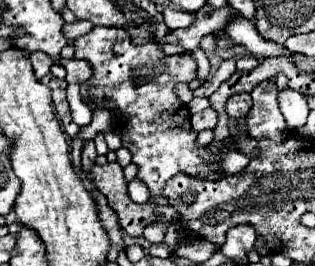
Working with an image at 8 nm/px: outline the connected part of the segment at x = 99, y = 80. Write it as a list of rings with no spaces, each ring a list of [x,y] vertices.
[[[95,26],[89,34],[83,34],[83,38],[77,38],[73,42],[77,60],[87,60],[93,68],[93,76],[89,78],[89,90],[87,100],[97,104],[97,108],[109,108],[119,112],[119,126],[123,128],[121,140],[123,146],[133,154],[135,166],[139,166],[137,178],[151,190],[153,196],[161,196],[161,190],[169,178],[175,174],[187,174],[191,178],[223,178],[225,170],[221,166],[221,158],[227,150],[237,148],[231,138],[223,144],[221,150],[213,154],[209,146],[197,146],[197,134],[191,130],[189,122],[189,110],[187,106],[177,98],[175,84],[179,82],[191,82],[197,76],[197,62],[189,54],[165,54],[163,46],[157,42],[145,42],[145,44],[133,44],[131,36],[123,28],[107,28],[107,26]]]

